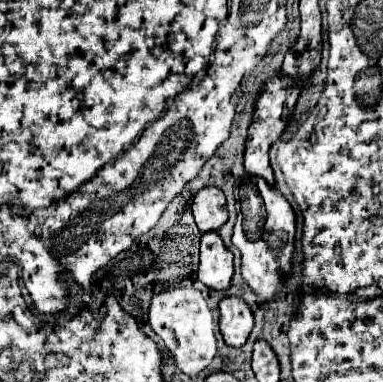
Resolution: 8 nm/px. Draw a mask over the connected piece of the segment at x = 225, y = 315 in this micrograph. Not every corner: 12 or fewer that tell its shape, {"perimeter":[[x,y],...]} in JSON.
{"perimeter":[[240,298],[220,302],[220,332],[240,348],[254,326]]}

